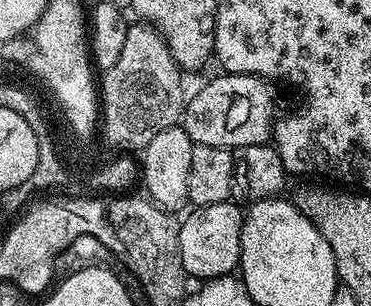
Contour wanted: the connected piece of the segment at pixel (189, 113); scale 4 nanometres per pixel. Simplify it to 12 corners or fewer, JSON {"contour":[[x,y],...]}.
{"contour":[[214,76],[185,101],[190,141],[241,150],[276,127],[271,81]]}

